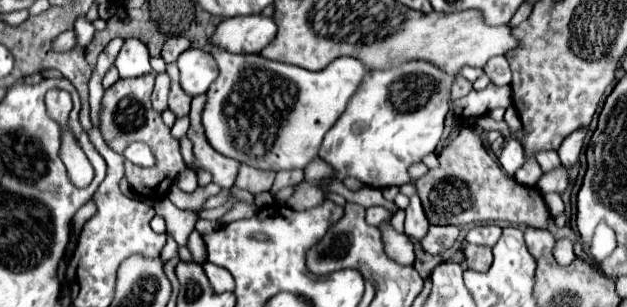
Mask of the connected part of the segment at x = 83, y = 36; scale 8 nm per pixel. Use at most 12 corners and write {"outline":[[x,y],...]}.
{"outline":[[78,17],[74,31],[78,45],[86,47],[94,35],[94,25]]}

